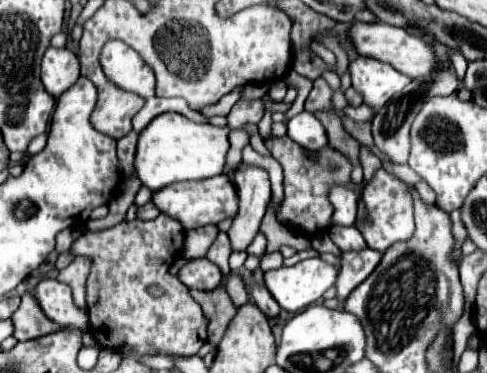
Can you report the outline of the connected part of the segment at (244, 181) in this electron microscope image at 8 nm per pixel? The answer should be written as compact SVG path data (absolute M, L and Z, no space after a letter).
M242 164L232 172L232 180L238 190L240 210L228 230L234 250L246 250L260 230L262 216L270 202L268 172L260 166Z

